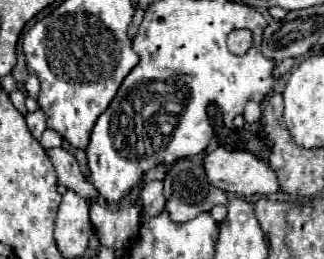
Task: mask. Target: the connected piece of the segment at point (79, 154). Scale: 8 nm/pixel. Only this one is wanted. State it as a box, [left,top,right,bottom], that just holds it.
[61,142,89,176]

